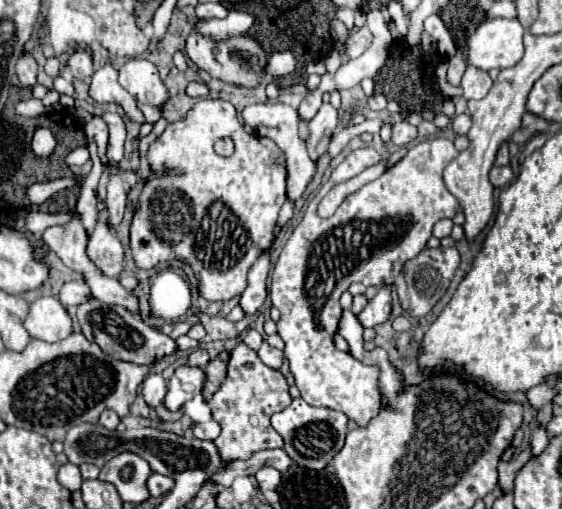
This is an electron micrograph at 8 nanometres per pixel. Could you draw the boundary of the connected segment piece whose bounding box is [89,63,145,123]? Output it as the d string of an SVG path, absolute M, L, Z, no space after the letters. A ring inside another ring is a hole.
M105 63L101 69L97 69L93 73L89 95L97 103L111 103L113 101L113 103L121 105L125 109L127 117L131 117L137 123L143 123L145 121L143 113L135 105L135 99L117 83L117 71L113 69L111 63Z

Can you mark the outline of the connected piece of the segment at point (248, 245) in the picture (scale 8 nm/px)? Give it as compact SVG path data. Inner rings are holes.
M199 99L191 109L189 113L185 115L185 119L181 121L175 121L175 123L169 123L167 129L149 145L149 151L147 151L147 161L149 161L149 167L153 171L159 171L161 177L155 177L155 179L149 179L145 185L143 185L143 191L139 195L139 201L135 205L135 215L133 215L133 221L131 221L131 253L133 253L133 259L135 259L135 265L139 269L153 269L159 261L165 263L169 259L177 259L177 261L183 261L187 263L195 277L197 277L197 283L199 283L199 295L205 297L207 301L229 301L231 297L235 295L241 295L245 291L245 285L247 285L247 273L251 269L251 265L259 259L261 253L265 253L269 247L273 247L273 227L277 223L277 215L279 215L279 209L281 205L285 203L285 177L287 177L287 161L285 161L285 153L267 137L257 137L257 135L251 135L243 129L243 125L239 123L237 119L237 113L235 113L235 107L229 103L229 101L223 101L223 99ZM217 139L233 139L233 145L235 145L235 153L231 157L219 157L215 151L213 151L213 143Z

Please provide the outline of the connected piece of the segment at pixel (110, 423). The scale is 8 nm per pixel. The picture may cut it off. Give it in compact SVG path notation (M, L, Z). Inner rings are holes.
M105 409L101 413L101 419L99 419L101 425L105 425L107 429L115 429L119 425L119 415L113 411L113 409Z

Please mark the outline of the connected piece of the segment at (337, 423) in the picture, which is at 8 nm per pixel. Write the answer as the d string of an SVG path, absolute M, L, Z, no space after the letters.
M301 397L293 399L293 403L287 409L275 413L271 417L271 425L283 437L285 453L299 467L315 469L315 471L325 469L333 461L333 457L341 451L347 435L347 417L343 413L339 411L333 413L327 407L311 407Z

